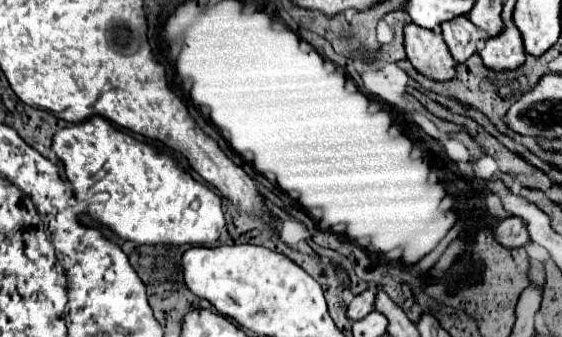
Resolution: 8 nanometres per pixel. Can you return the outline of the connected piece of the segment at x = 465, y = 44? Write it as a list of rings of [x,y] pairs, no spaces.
[[[457,16],[441,24],[443,40],[455,58],[455,62],[465,62],[471,54],[477,52],[479,46],[479,32],[477,26],[467,16]]]

